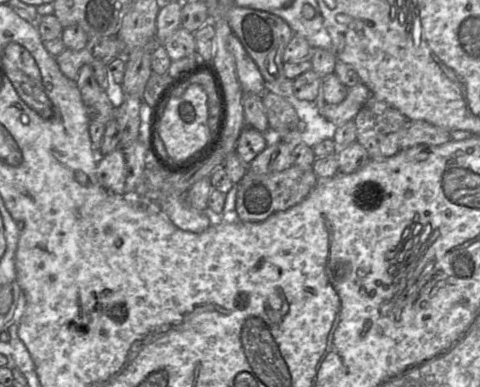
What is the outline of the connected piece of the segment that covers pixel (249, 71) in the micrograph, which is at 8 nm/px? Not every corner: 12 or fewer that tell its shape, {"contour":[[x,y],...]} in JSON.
{"contour":[[235,34],[228,44],[244,93],[263,95],[264,78]]}

